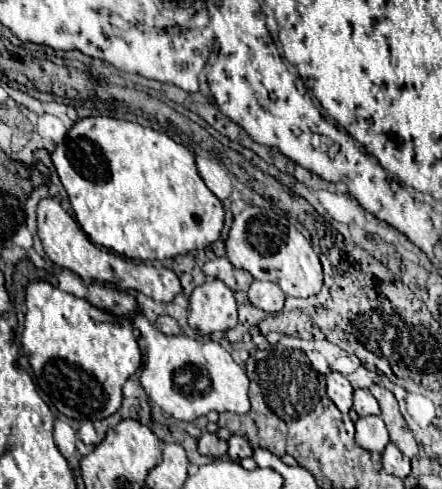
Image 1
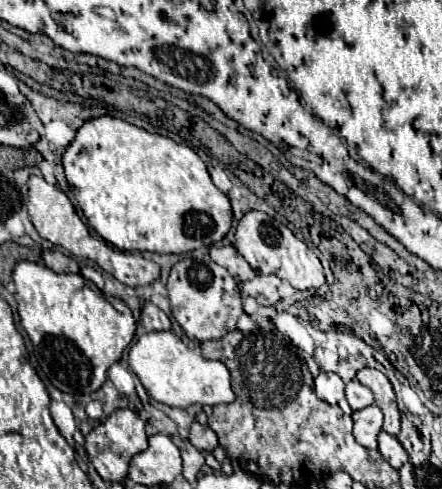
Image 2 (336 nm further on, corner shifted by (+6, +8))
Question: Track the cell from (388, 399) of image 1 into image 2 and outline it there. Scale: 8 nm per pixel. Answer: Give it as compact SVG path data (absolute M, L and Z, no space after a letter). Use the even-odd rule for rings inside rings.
M373 368L359 370L357 378L361 384L371 388L371 392L375 394L375 404L381 408L381 412L385 416L383 430L391 436L397 436L399 428L401 428L401 414L399 414L399 408L395 402L395 392L393 392L389 378L385 374L381 374L379 370L373 370Z

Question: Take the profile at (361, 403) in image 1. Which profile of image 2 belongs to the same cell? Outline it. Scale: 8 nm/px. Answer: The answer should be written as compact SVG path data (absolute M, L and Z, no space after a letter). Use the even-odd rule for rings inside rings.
M351 380L345 388L345 394L347 394L347 402L353 410L361 410L369 404L373 404L373 392L363 386L359 380Z

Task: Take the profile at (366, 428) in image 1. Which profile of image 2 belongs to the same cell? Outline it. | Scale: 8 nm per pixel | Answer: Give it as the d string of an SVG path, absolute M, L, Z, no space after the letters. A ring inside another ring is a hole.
M371 404L363 410L357 410L353 412L353 436L355 440L369 448L369 450L375 450L377 448L377 436L381 432L381 426L383 426L383 412L379 410L379 406Z

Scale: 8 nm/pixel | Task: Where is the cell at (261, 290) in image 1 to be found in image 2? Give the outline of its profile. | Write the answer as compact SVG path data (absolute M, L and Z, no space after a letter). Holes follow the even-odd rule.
M275 274L255 276L249 282L241 284L241 292L245 296L253 296L261 306L271 306L279 302L279 286L281 286L281 280Z

